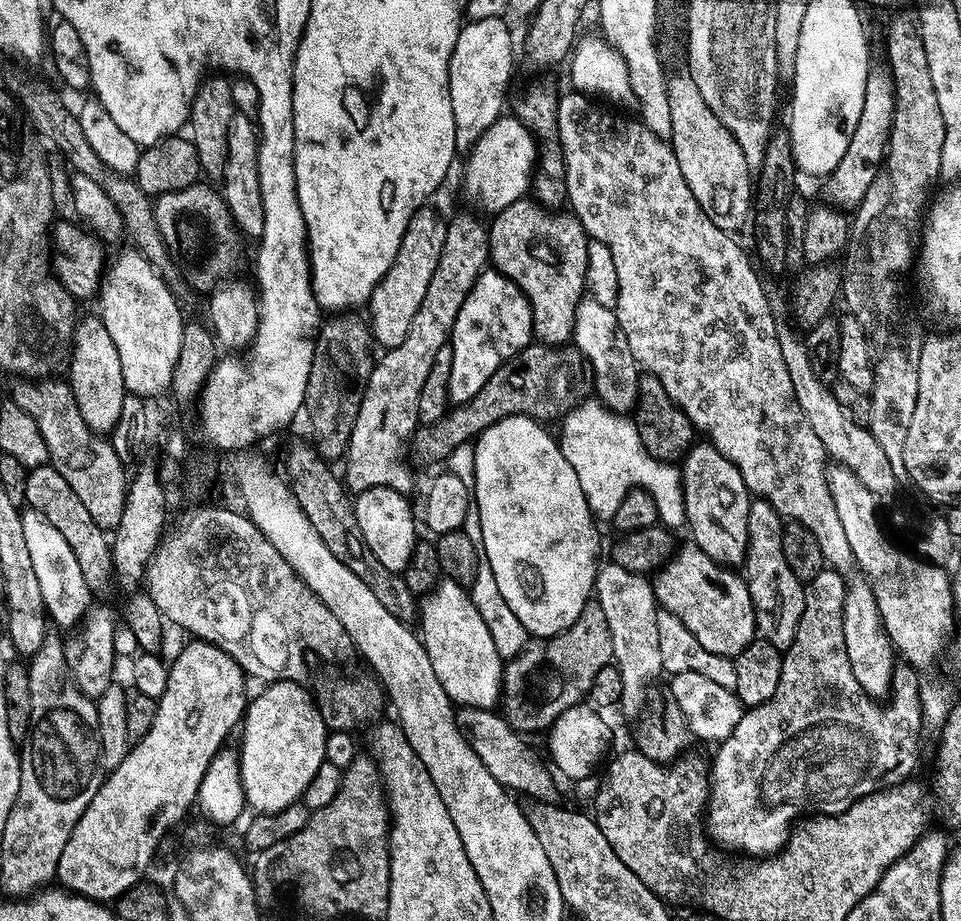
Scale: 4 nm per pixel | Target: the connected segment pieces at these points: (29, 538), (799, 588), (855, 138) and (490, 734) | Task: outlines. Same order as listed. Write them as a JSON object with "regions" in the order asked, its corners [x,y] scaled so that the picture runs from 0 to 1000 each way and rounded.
{"regions":[[[[26,550],[22,555],[23,584],[27,584],[27,597],[31,597],[31,615],[35,615],[35,624],[40,626],[40,641],[44,641],[46,663],[55,679],[62,682],[78,683],[86,674],[97,655],[97,644],[89,628],[85,628],[85,615],[77,606],[77,597],[69,590],[69,584],[40,554]]],[[[784,542],[778,564],[778,604],[772,613],[773,624],[778,632],[780,649],[787,663],[787,685],[790,694],[801,697],[801,701],[819,706],[826,697],[830,675],[837,661],[838,635],[818,615],[818,602],[814,602],[814,580],[817,566],[805,554],[801,544]]],[[[908,73],[904,77],[901,85],[901,106],[897,106],[897,124],[893,127],[893,137],[889,137],[889,145],[884,150],[884,159],[880,159],[880,167],[876,167],[876,172],[872,176],[872,180],[868,180],[868,185],[862,188],[857,200],[857,213],[863,223],[875,228],[890,228],[897,219],[897,215],[901,215],[901,206],[905,206],[905,202],[912,197],[913,191],[918,186],[918,179],[922,174],[924,164],[924,147],[928,140],[928,129],[930,128],[930,119],[932,118],[932,99],[928,92],[928,79],[923,73]]],[[[480,768],[475,773],[475,784],[479,788],[487,809],[502,825],[502,832],[514,840],[514,845],[534,861],[546,860],[558,871],[574,871],[580,866],[579,851],[574,848],[575,839],[571,831],[558,822],[558,817],[548,808],[546,800],[538,795],[519,772],[506,769]]]]}

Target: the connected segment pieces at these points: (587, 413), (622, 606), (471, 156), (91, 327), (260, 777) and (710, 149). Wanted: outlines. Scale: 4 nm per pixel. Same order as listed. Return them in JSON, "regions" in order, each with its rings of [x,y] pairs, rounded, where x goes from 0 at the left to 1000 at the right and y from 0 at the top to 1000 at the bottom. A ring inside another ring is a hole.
{"regions":[[[[612,430],[588,448],[584,459],[585,465],[581,468],[583,488],[597,508],[611,548],[620,564],[635,567],[656,531],[670,530],[681,541],[686,566],[692,572],[703,575],[703,572],[713,570],[709,509],[698,501],[681,497],[672,489],[661,459],[655,453],[635,446],[621,431]]],[[[638,610],[629,611],[620,618],[618,649],[631,666],[631,675],[635,679],[637,720],[647,732],[644,768],[649,769],[651,776],[661,779],[661,773],[674,756],[674,746],[691,730],[689,706],[685,706],[683,640],[673,624],[657,621]]],[[[522,124],[510,139],[497,150],[497,154],[486,166],[487,179],[483,182],[483,204],[491,217],[496,217],[508,232],[521,230],[527,224],[546,216],[554,203],[556,183],[560,177],[560,153],[548,137],[535,124]]],[[[84,342],[80,346],[79,354],[75,357],[69,412],[75,418],[75,427],[81,436],[85,454],[89,454],[89,463],[105,471],[116,470],[117,464],[123,458],[123,450],[127,450],[131,422],[127,410],[127,392],[123,389],[123,376],[119,376],[119,367],[114,367],[114,358],[110,358],[103,342]]],[[[300,738],[282,739],[263,761],[255,768],[254,781],[250,788],[252,801],[248,807],[250,826],[250,848],[254,856],[257,876],[275,885],[287,883],[298,875],[309,872],[314,865],[323,846],[331,838],[338,826],[338,806],[341,800],[340,788],[329,765],[326,752],[315,742]]],[[[715,80],[700,81],[696,86],[695,105],[706,180],[723,211],[726,224],[730,224],[735,237],[739,237],[743,245],[759,254],[769,253],[774,238],[777,235],[779,238],[785,226],[785,187],[778,181],[772,159],[768,159],[764,145],[760,145],[743,119],[730,111],[726,93],[722,93]]]]}

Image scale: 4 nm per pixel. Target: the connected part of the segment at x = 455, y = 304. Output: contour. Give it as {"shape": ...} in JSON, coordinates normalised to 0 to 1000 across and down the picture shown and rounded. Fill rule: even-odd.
{"shape":[[[479,230],[466,239],[464,264],[460,266],[460,280],[456,280],[456,290],[447,302],[447,311],[443,311],[443,324],[439,324],[439,332],[435,332],[435,341],[431,341],[431,350],[427,350],[427,358],[422,367],[413,378],[405,378],[400,388],[392,390],[387,396],[387,405],[379,419],[379,431],[368,458],[368,467],[364,471],[364,480],[358,494],[358,512],[356,522],[363,535],[374,537],[385,530],[405,530],[411,534],[428,535],[429,512],[425,509],[422,488],[429,472],[435,464],[435,432],[439,428],[439,419],[443,419],[443,406],[447,406],[447,397],[452,397],[452,389],[460,376],[467,372],[470,355],[477,345],[477,337],[481,337],[481,328],[485,328],[485,319],[493,311],[501,295],[509,286],[508,243],[487,230]]]}

